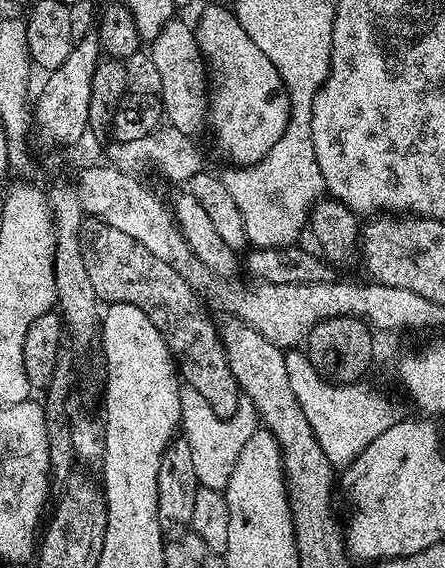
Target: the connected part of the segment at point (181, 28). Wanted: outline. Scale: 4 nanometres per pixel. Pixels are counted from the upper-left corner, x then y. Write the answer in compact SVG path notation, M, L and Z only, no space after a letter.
M174 19L163 27L163 31L159 31L157 38L148 46L147 52L149 58L155 63L155 68L159 70L159 83L161 84L161 106L164 118L170 125L177 127L183 133L196 136L197 131L206 126L208 120L208 90L207 90L207 70L205 61L199 51L199 43L197 35L192 24L189 25L180 19Z

